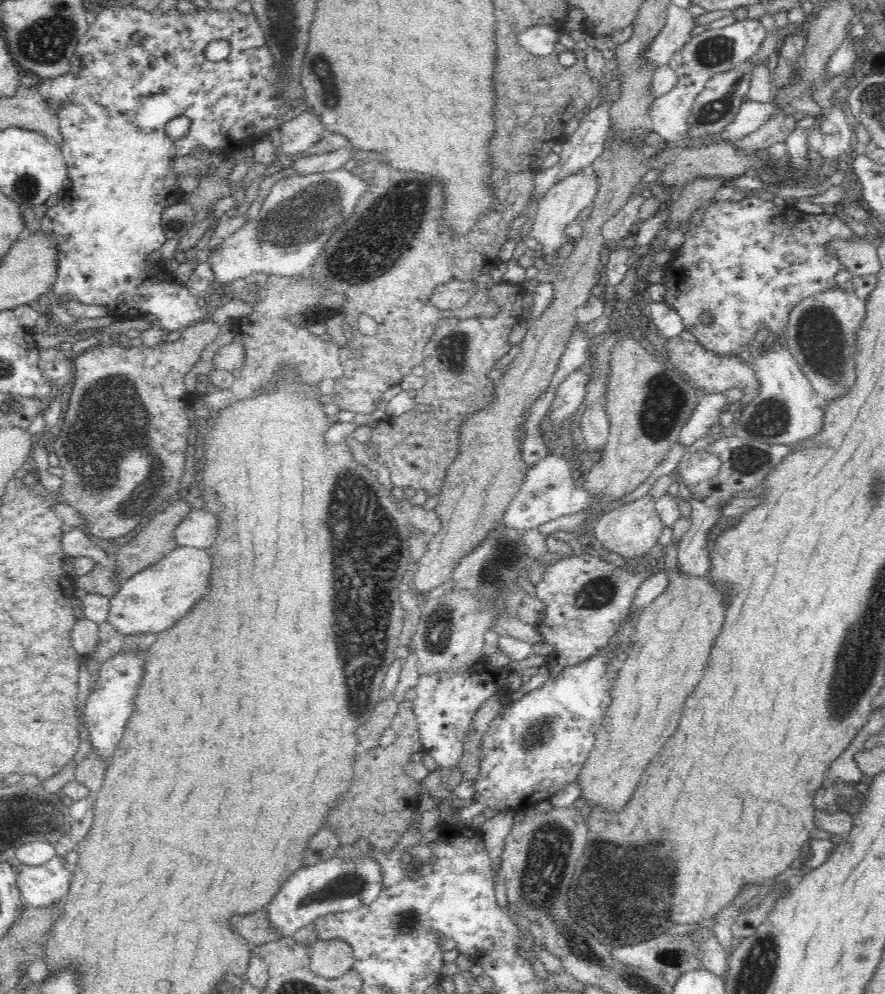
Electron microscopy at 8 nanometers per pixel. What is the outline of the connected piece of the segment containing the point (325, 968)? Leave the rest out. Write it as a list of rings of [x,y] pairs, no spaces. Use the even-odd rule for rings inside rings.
[[[328,940],[309,944],[310,970],[322,978],[338,978],[351,970],[353,948],[344,941]]]

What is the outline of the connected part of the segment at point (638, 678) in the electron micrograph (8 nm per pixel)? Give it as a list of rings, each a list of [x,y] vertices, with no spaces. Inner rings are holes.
[[[672,541],[670,546],[666,546],[664,562],[668,576],[667,588],[652,604],[648,604],[642,610],[642,614],[636,620],[634,635],[637,641],[634,646],[630,646],[627,651],[628,659],[620,666],[618,679],[611,693],[611,703],[603,717],[603,724],[598,730],[590,756],[577,776],[582,796],[593,808],[602,806],[608,812],[618,812],[630,802],[634,788],[638,786],[638,780],[646,770],[648,762],[666,744],[666,738],[674,734],[678,720],[682,716],[682,704],[686,696],[690,696],[696,684],[700,682],[714,640],[718,638],[720,628],[724,624],[724,604],[720,604],[722,594],[716,592],[716,588],[706,578],[679,572],[678,547],[677,541]]]

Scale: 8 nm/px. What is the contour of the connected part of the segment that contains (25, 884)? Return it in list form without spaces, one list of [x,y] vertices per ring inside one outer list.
[[[55,855],[40,866],[19,864],[16,883],[22,891],[20,912],[28,907],[49,907],[64,902],[72,884],[73,867]]]

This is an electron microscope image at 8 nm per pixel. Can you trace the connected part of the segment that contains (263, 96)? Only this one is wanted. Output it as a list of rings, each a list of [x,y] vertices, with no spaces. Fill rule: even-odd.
[[[131,2],[110,3],[110,6],[101,11],[95,21],[90,24],[88,32],[80,38],[74,51],[74,56],[70,60],[70,72],[66,72],[66,76],[58,76],[52,79],[49,89],[49,102],[61,106],[58,112],[59,125],[63,140],[60,144],[60,150],[66,159],[66,170],[68,172],[68,181],[72,182],[72,202],[69,206],[57,204],[54,209],[48,210],[44,218],[42,218],[40,231],[50,235],[58,247],[58,270],[56,282],[53,286],[55,296],[65,296],[65,302],[74,300],[84,304],[98,304],[106,308],[115,320],[127,318],[131,316],[145,316],[152,314],[157,316],[156,324],[162,327],[166,333],[175,330],[183,331],[187,326],[196,324],[210,316],[210,306],[208,297],[197,297],[190,294],[186,286],[178,284],[171,279],[167,272],[163,272],[158,263],[152,263],[146,258],[151,254],[168,244],[166,239],[165,228],[162,226],[162,212],[170,206],[182,202],[182,198],[186,195],[176,184],[179,172],[173,168],[172,162],[178,157],[191,155],[198,148],[206,150],[220,150],[223,156],[230,158],[235,152],[251,152],[252,146],[260,140],[266,140],[264,131],[269,128],[279,128],[291,118],[302,114],[307,110],[306,97],[302,98],[298,104],[295,102],[282,101],[276,98],[275,78],[278,76],[277,68],[270,50],[266,46],[264,40],[264,31],[260,28],[260,24],[255,19],[253,11],[249,14],[240,14],[235,9],[229,11],[215,11],[209,9],[205,4],[199,4],[198,12],[186,13],[180,15],[175,8],[163,13],[159,8],[155,11],[144,11],[132,7]],[[222,39],[230,43],[231,50],[229,55],[218,62],[212,62],[203,55],[206,45],[212,40]],[[176,116],[187,116],[190,119],[189,132],[179,140],[171,140],[164,131],[165,124],[176,118]]]

